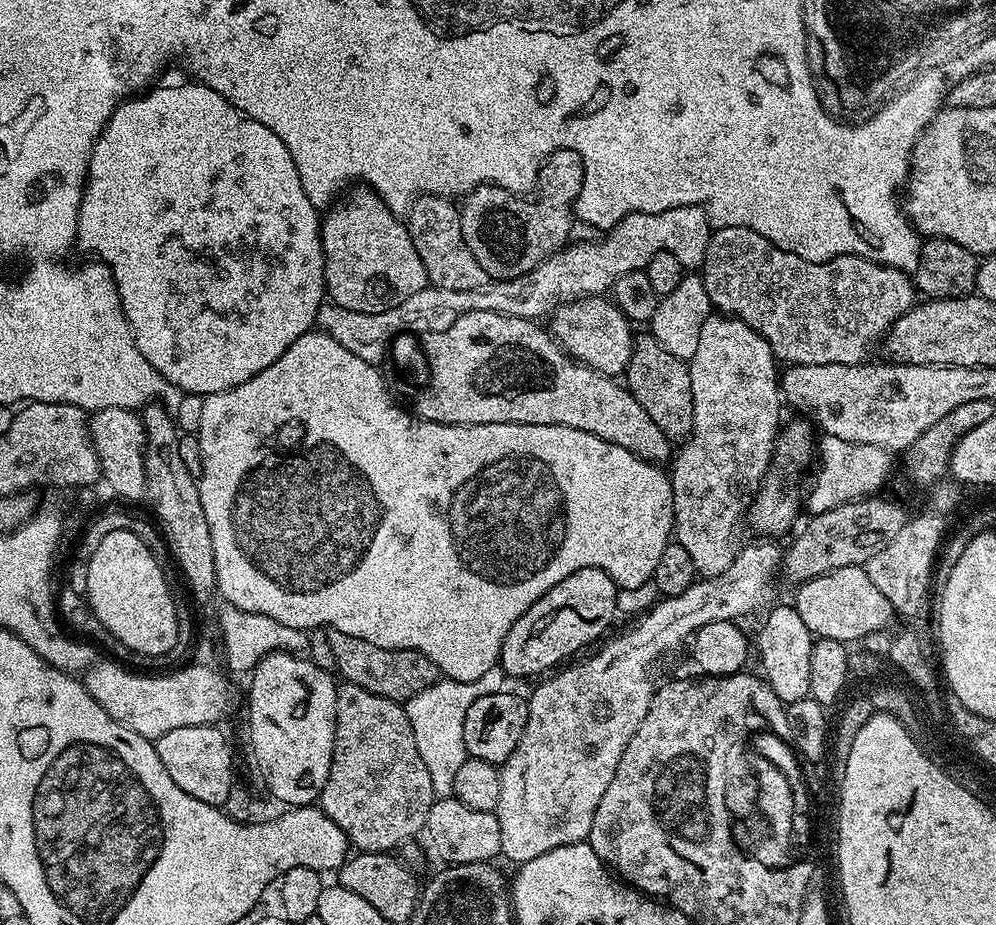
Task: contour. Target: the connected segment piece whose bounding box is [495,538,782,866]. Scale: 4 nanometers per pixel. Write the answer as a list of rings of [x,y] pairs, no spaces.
[[[756,538],[753,544],[748,544],[745,548],[743,545],[743,547],[737,551],[732,565],[730,565],[729,569],[724,570],[722,574],[697,579],[696,583],[690,586],[690,590],[686,590],[686,594],[666,596],[658,599],[651,608],[643,614],[637,615],[635,619],[631,621],[633,622],[632,628],[626,629],[625,632],[618,633],[613,640],[605,639],[603,643],[599,645],[599,648],[601,648],[597,656],[585,655],[583,658],[580,658],[585,658],[585,660],[577,659],[575,662],[553,671],[551,675],[541,679],[539,683],[537,683],[541,684],[533,690],[532,696],[529,695],[527,697],[528,721],[526,722],[526,730],[522,730],[522,742],[518,742],[514,754],[510,754],[508,761],[500,768],[502,798],[498,798],[498,806],[496,807],[495,814],[498,818],[498,826],[502,826],[500,856],[503,857],[503,859],[513,860],[513,865],[519,866],[530,862],[530,858],[538,858],[538,854],[546,854],[558,846],[578,844],[587,841],[588,835],[590,834],[590,822],[594,822],[594,810],[598,810],[598,802],[602,802],[602,794],[606,794],[606,786],[610,786],[610,778],[614,778],[614,770],[618,770],[618,762],[622,762],[622,750],[626,750],[626,742],[630,742],[630,738],[634,738],[634,730],[638,730],[638,726],[642,726],[642,718],[646,718],[646,710],[650,710],[652,695],[655,694],[658,687],[655,676],[656,663],[658,663],[663,656],[668,656],[671,652],[678,651],[683,644],[685,647],[685,644],[691,641],[697,630],[702,626],[706,626],[715,620],[731,620],[736,622],[741,619],[739,616],[744,616],[747,612],[752,612],[755,608],[762,607],[763,604],[769,603],[768,605],[771,605],[773,603],[773,601],[771,602],[772,583],[775,582],[776,576],[778,580],[778,573],[782,568],[782,548],[779,548],[776,544],[779,543],[772,538]]]

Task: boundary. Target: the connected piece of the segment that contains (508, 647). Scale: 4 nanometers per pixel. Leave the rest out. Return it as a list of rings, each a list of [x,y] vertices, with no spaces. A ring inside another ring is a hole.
[[[597,568],[574,570],[570,578],[562,578],[558,586],[546,590],[546,594],[542,594],[542,598],[538,598],[538,602],[534,602],[534,606],[530,606],[514,626],[510,626],[510,634],[506,634],[502,642],[498,664],[504,669],[505,677],[543,677],[583,653],[587,644],[595,645],[605,635],[603,632],[618,620],[617,591],[610,574]]]

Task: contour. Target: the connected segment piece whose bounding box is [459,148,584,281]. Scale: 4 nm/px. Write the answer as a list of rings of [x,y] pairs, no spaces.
[[[559,148],[554,150],[554,154],[546,157],[540,168],[538,177],[540,200],[521,198],[515,192],[507,192],[506,189],[499,188],[497,184],[479,184],[473,192],[463,197],[459,205],[462,234],[466,238],[466,246],[470,254],[478,258],[478,266],[482,266],[482,270],[486,270],[486,274],[493,281],[509,280],[534,270],[534,266],[538,266],[543,260],[565,247],[570,240],[568,235],[572,232],[572,224],[574,225],[574,205],[582,190],[583,181],[582,154],[578,154],[578,150]]]

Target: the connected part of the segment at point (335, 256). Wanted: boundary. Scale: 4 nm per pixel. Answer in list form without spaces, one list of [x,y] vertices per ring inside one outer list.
[[[367,186],[357,187],[357,192],[348,190],[343,193],[323,213],[320,221],[320,241],[324,251],[324,287],[329,301],[346,310],[358,310],[366,314],[378,314],[406,302],[410,294],[429,287],[428,275],[414,250],[414,242],[408,233],[408,225],[397,213],[384,204],[384,199]]]

